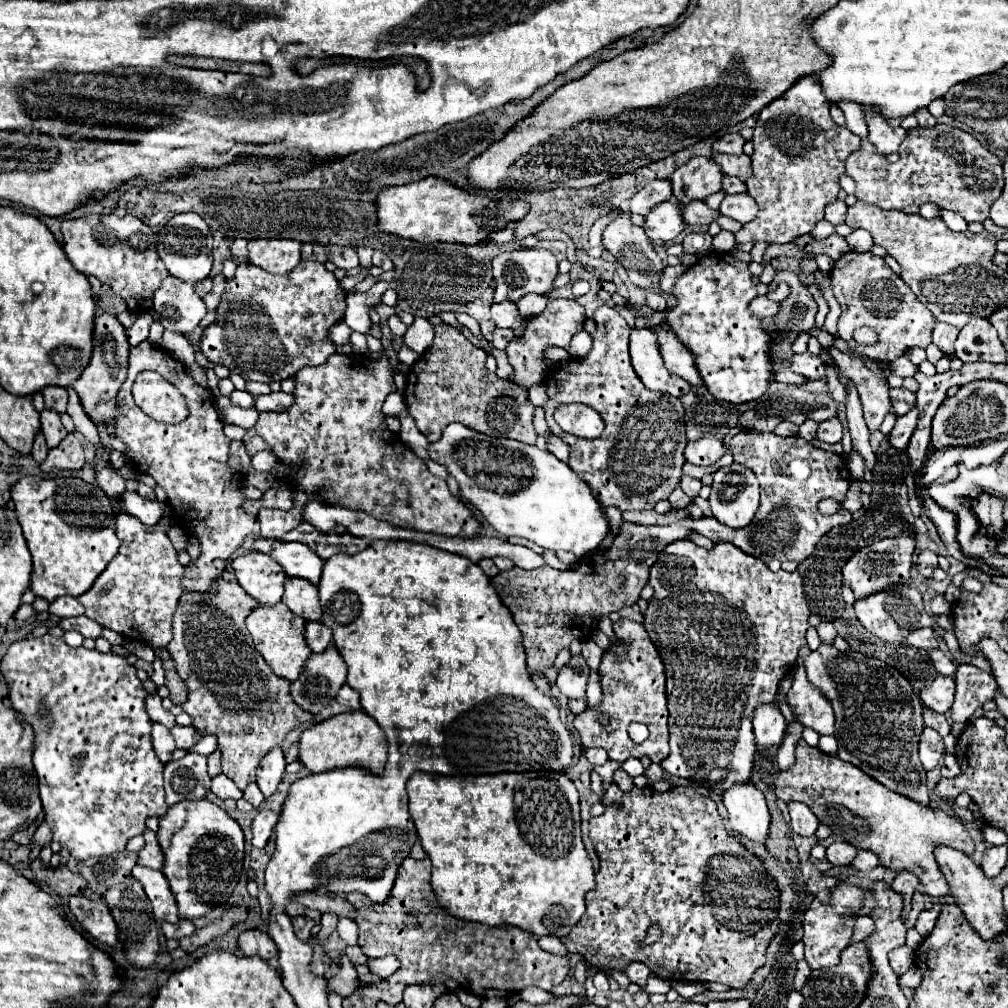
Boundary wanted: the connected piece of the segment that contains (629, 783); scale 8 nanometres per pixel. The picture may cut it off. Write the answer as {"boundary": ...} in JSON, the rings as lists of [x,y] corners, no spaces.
{"boundary":[[[617,768],[617,770],[615,770],[613,780],[615,780],[615,784],[617,784],[623,792],[627,792],[627,790],[631,790],[631,788],[633,788],[633,778],[631,778],[625,770],[621,770],[621,768]]]}

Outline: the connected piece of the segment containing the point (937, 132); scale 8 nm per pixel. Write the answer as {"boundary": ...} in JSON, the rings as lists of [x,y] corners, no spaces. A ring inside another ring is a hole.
{"boundary":[[[949,124],[913,128],[899,146],[899,156],[901,158],[897,164],[889,164],[885,156],[881,156],[867,140],[863,140],[861,148],[845,162],[847,174],[857,182],[857,200],[885,210],[903,210],[911,204],[921,206],[925,202],[935,202],[939,208],[959,212],[967,222],[983,222],[989,218],[991,204],[1001,196],[1001,160],[973,134],[961,128]]]}

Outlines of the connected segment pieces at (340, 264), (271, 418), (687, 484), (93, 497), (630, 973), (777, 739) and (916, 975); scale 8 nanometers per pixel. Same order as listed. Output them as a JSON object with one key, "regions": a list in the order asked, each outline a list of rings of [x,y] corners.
{"regions":[[[[333,246],[333,248],[329,248],[329,260],[331,260],[337,268],[343,268],[343,270],[351,270],[351,268],[357,268],[357,266],[359,266],[355,248]]],[[[335,352],[335,354],[329,356],[329,360],[327,360],[323,366],[317,366],[317,368],[307,366],[307,368],[301,368],[301,370],[297,372],[297,376],[293,378],[293,380],[295,380],[295,390],[293,390],[293,398],[295,398],[295,400],[293,400],[291,408],[287,408],[285,412],[263,412],[263,414],[259,414],[259,420],[257,420],[257,424],[255,424],[257,436],[261,436],[261,438],[269,444],[271,454],[275,454],[277,460],[279,460],[281,464],[287,466],[285,476],[281,478],[281,482],[285,482],[285,484],[291,488],[291,494],[293,494],[293,508],[291,508],[291,510],[267,510],[267,508],[259,510],[257,520],[259,520],[259,524],[261,524],[261,536],[265,536],[265,538],[281,538],[281,536],[287,534],[289,530],[297,528],[297,526],[303,522],[303,508],[305,508],[311,500],[317,500],[317,502],[329,504],[329,506],[343,506],[343,508],[349,508],[349,510],[365,512],[365,514],[369,514],[369,516],[373,516],[373,518],[377,518],[377,520],[389,520],[389,516],[385,514],[385,508],[389,506],[391,498],[409,500],[409,504],[411,504],[411,508],[413,508],[413,512],[415,512],[415,522],[413,522],[413,526],[411,526],[413,530],[435,532],[435,534],[445,534],[445,536],[461,536],[461,538],[477,536],[477,532],[479,532],[479,522],[473,518],[471,510],[463,504],[463,500],[461,500],[459,496],[453,496],[453,494],[449,492],[449,488],[447,488],[447,482],[441,480],[441,478],[437,478],[437,476],[433,476],[433,474],[427,470],[425,462],[423,462],[421,458],[417,458],[417,456],[409,450],[407,444],[403,444],[401,440],[397,440],[397,434],[395,434],[395,432],[391,432],[391,430],[387,428],[385,414],[381,412],[381,408],[383,408],[383,402],[385,402],[387,394],[391,394],[391,392],[397,390],[397,388],[395,388],[393,374],[395,374],[395,370],[391,368],[391,360],[389,360],[389,356],[387,356],[385,352],[381,352],[377,358],[369,358],[367,354],[345,354],[345,356],[343,356],[343,354],[337,354],[337,352]]],[[[681,476],[681,482],[679,482],[679,486],[683,488],[683,492],[685,492],[687,496],[695,498],[695,496],[699,496],[699,490],[701,490],[701,480],[697,480],[697,478],[691,478],[691,476]]],[[[25,476],[11,488],[11,500],[33,556],[31,590],[35,596],[47,602],[67,594],[81,596],[119,554],[121,540],[115,534],[113,506],[99,486],[73,476],[35,484],[35,476]]],[[[633,962],[633,964],[629,964],[629,966],[625,968],[625,974],[631,982],[640,987],[644,987],[651,971],[643,962]]],[[[763,704],[755,710],[753,716],[753,732],[755,732],[755,742],[759,750],[765,748],[779,748],[785,738],[785,718],[779,712],[775,704]]],[[[911,966],[909,972],[905,972],[905,974],[898,977],[898,982],[901,986],[907,986],[907,988],[913,990],[913,988],[921,982],[921,972],[919,972],[919,968],[917,968],[917,966]]]]}

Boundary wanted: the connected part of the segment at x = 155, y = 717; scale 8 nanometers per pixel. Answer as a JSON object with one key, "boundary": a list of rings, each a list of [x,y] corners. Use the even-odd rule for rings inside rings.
{"boundary":[[[149,694],[149,696],[147,696],[147,714],[151,716],[153,722],[161,722],[161,724],[167,726],[169,730],[177,724],[177,722],[175,722],[175,716],[173,716],[169,710],[163,708],[161,698],[159,698],[157,694]]]}

